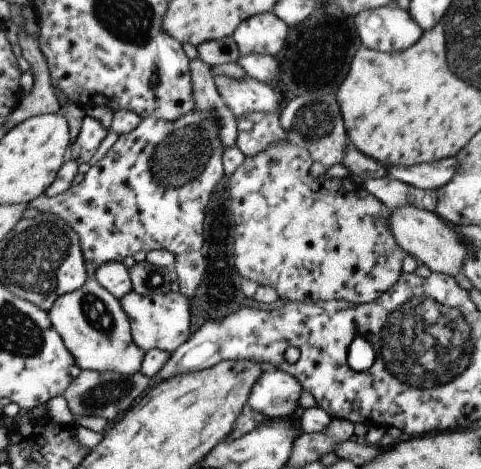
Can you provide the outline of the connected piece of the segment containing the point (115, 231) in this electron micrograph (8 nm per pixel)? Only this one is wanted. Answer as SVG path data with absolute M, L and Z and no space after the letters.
M194 111L171 121L147 116L131 132L117 136L117 140L115 140L106 154L103 154L103 157L95 162L85 174L80 176L76 182L73 182L70 188L53 197L41 194L31 200L28 206L33 206L38 212L47 212L47 214L59 216L59 220L63 220L67 224L67 228L71 228L75 232L75 236L79 238L79 250L81 250L83 262L91 262L95 264L95 268L105 264L105 262L122 262L125 257L132 257L137 252L145 252L147 254L151 250L167 250L167 252L171 252L171 255L175 256L185 252L200 251L203 243L202 228L207 220L206 212L209 206L209 198L211 198L215 186L221 182L224 174L223 162L221 162L224 145L219 140L219 124L221 122L217 120L217 116L213 116L213 114L203 116L203 114Z

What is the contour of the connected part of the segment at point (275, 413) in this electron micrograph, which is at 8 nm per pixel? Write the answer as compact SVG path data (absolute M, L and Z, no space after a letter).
M276 369L263 371L247 392L246 404L266 419L291 420L302 391L299 382L293 376Z

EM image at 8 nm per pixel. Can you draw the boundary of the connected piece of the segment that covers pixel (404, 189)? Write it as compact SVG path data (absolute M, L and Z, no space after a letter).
M387 176L358 183L367 194L375 196L379 203L390 210L411 206L433 213L435 204L437 204L435 189L417 189Z

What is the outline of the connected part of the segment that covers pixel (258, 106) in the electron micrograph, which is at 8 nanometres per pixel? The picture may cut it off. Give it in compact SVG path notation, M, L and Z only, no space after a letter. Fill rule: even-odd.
M213 76L213 84L217 93L223 98L225 106L231 110L233 118L237 119L249 112L263 112L275 114L279 117L281 112L281 95L263 82L244 77L241 80L233 80L228 76Z

